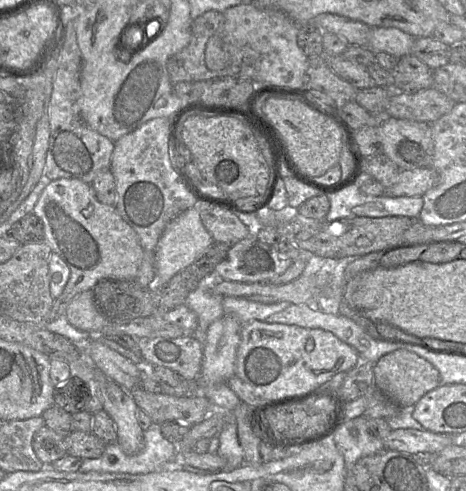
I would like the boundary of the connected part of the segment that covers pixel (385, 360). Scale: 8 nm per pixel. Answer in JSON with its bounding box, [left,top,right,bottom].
[373,349,441,407]

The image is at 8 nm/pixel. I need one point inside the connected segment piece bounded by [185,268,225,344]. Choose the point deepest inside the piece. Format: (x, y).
(207, 305)

